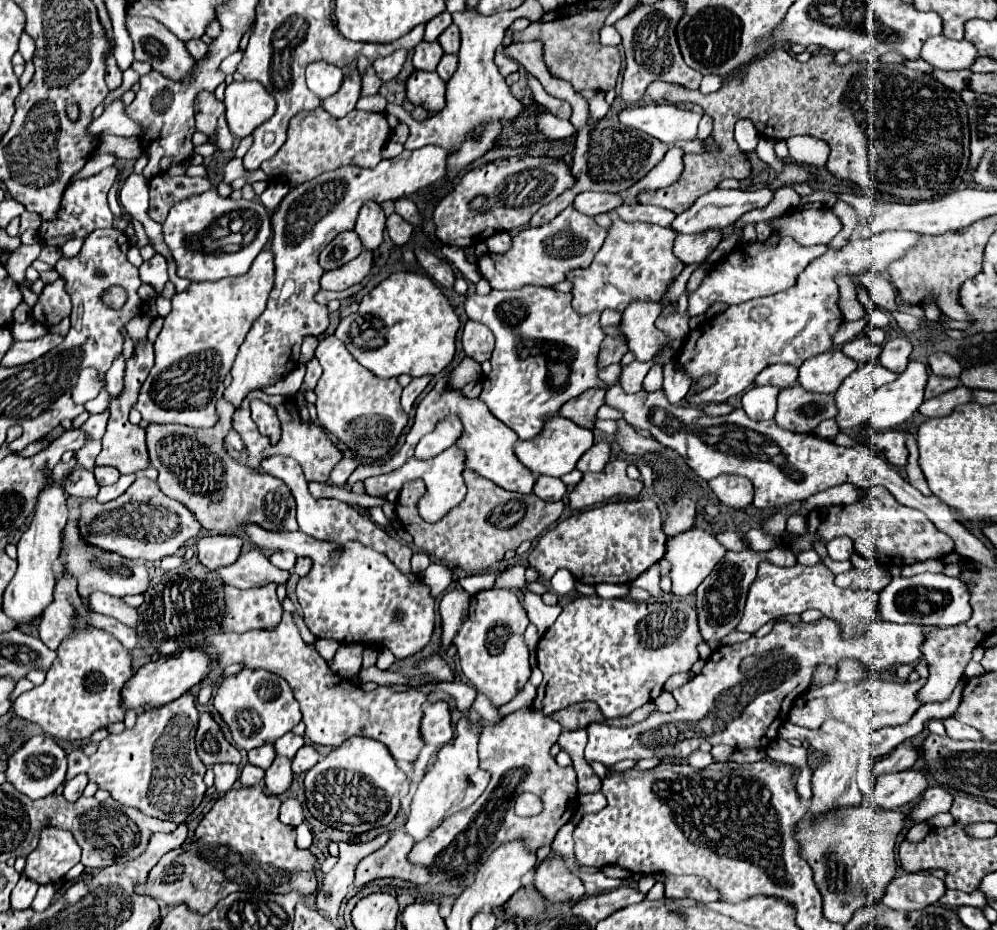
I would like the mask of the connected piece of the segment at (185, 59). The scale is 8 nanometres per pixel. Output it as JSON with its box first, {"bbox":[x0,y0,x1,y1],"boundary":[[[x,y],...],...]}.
{"bbox":[126,17,194,79],"boundary":[[[126,17],[126,29],[138,61],[148,61],[152,69],[170,79],[184,79],[184,75],[188,75],[194,59],[188,55],[184,43],[160,21],[150,17]]]}

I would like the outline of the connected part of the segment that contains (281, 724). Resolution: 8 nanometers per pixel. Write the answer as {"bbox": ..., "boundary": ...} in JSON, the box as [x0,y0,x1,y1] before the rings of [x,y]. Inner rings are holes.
{"bbox":[214,669,302,751],"boundary":[[[242,669],[238,675],[226,677],[214,695],[214,709],[222,715],[230,727],[232,739],[244,751],[274,743],[284,733],[292,731],[302,719],[300,705],[290,685],[280,675],[264,669]]]}

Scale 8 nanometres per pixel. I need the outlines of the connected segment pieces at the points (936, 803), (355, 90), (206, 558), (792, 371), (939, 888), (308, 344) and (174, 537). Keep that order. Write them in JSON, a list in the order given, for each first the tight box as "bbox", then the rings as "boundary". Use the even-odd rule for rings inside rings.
[{"bbox":[910,785,954,823],"boundary":[[[940,785],[928,787],[928,791],[924,793],[924,799],[920,801],[920,805],[916,805],[916,807],[910,811],[910,819],[912,819],[914,823],[928,821],[930,817],[934,817],[934,815],[938,815],[938,813],[950,811],[952,801],[954,801],[954,797],[952,797],[944,787],[940,787]]]},{"bbox":[322,69,362,117],"boundary":[[[352,69],[346,77],[342,87],[338,89],[338,93],[334,93],[332,97],[324,99],[322,105],[324,109],[332,115],[332,117],[344,117],[348,115],[354,107],[356,101],[360,99],[360,91],[362,91],[362,77],[358,69]]]},{"bbox":[196,535,242,571],"boundary":[[[208,535],[198,539],[196,543],[198,549],[198,559],[204,567],[210,571],[216,571],[218,567],[226,567],[230,563],[236,563],[240,549],[242,549],[242,539],[236,535]]]},{"bbox":[754,365,798,389],"boundary":[[[772,365],[768,369],[764,369],[758,377],[754,385],[776,385],[780,389],[792,387],[798,379],[798,369],[792,365]]]},{"bbox":[880,873,946,911],"boundary":[[[906,873],[890,881],[890,887],[886,887],[880,903],[890,909],[912,911],[936,903],[944,893],[946,887],[942,879],[936,879],[926,873]]]},{"bbox":[300,337,318,365],"boundary":[[[306,337],[304,343],[302,343],[302,355],[300,355],[300,363],[306,365],[312,357],[314,357],[314,351],[318,347],[318,339],[316,337]]]},{"bbox":[78,475,200,561],"boundary":[[[138,475],[136,483],[120,495],[120,499],[98,503],[96,499],[80,503],[78,531],[80,537],[102,551],[118,553],[126,559],[146,559],[156,561],[166,555],[174,555],[188,539],[194,539],[200,533],[200,523],[196,517],[178,501],[166,497],[156,481],[150,481],[144,475]]]}]

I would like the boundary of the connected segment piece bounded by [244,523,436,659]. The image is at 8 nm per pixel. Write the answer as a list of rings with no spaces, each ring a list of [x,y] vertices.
[[[248,525],[244,533],[260,547],[260,549],[286,549],[296,555],[308,555],[312,559],[312,568],[308,575],[300,578],[296,585],[296,597],[302,607],[304,623],[318,639],[334,639],[344,645],[362,643],[366,647],[384,647],[394,653],[396,659],[412,657],[422,651],[434,631],[436,625],[436,599],[430,595],[430,587],[422,583],[418,575],[408,579],[398,567],[382,553],[372,551],[360,541],[352,541],[346,545],[318,541],[314,537],[304,535],[302,531],[264,531],[262,527]]]

